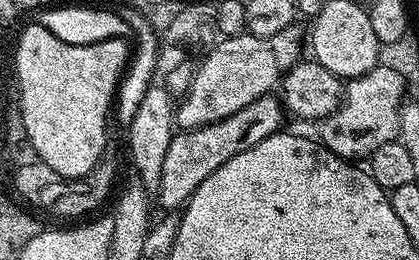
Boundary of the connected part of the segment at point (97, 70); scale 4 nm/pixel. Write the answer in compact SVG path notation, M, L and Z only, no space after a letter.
M31 22L23 32L20 32L17 41L22 43L22 56L20 62L23 64L24 118L26 120L26 138L29 147L34 147L34 152L38 155L35 157L37 157L41 163L47 164L47 166L56 174L71 178L88 175L91 170L98 165L98 162L103 157L103 152L106 149L106 141L108 139L108 133L106 133L106 115L111 115L112 105L116 100L119 83L128 67L128 50L126 54L127 41L125 39L115 39L98 41L95 44L90 45L69 45L68 42L62 42L60 38L56 38L54 34L42 28L37 22Z

